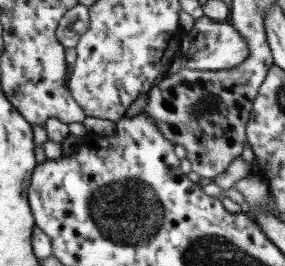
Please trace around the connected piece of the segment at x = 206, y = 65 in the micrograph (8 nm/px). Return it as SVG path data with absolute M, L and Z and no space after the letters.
M201 16L194 19L191 29L188 31L191 35L189 53L184 55L184 67L191 71L219 71L230 70L239 66L247 58L247 43L245 39L231 27L231 23L226 19L221 22L215 22L207 16Z

